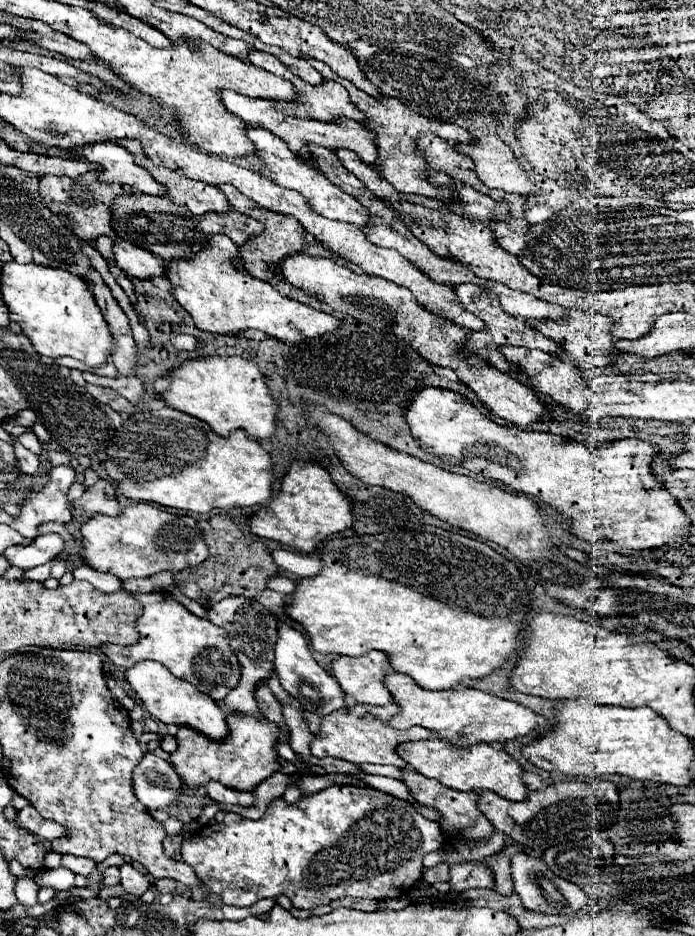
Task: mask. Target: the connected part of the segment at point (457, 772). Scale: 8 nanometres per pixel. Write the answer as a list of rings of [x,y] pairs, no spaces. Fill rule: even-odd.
[[[426,739],[426,741],[412,741],[396,747],[396,753],[418,773],[424,777],[436,779],[444,787],[456,789],[456,791],[494,791],[496,795],[508,799],[508,801],[524,801],[528,795],[526,785],[522,783],[520,775],[524,773],[522,767],[502,749],[494,749],[488,743],[476,743],[466,749],[458,749],[448,745],[442,739]]]

